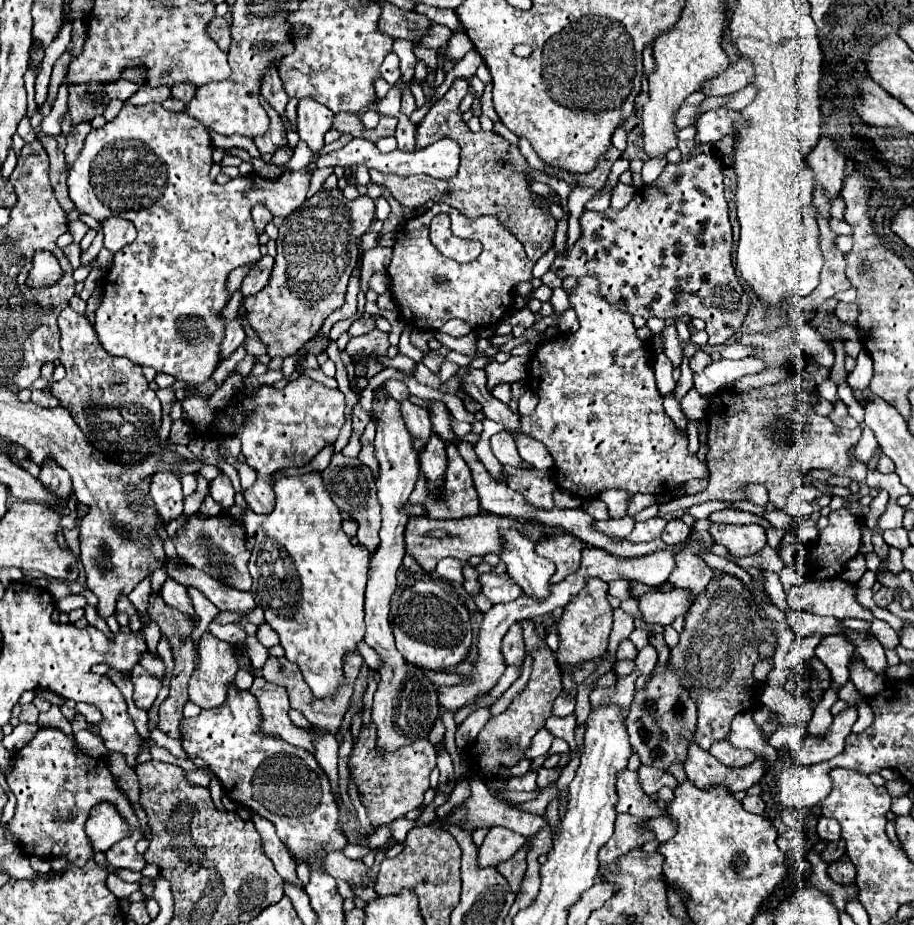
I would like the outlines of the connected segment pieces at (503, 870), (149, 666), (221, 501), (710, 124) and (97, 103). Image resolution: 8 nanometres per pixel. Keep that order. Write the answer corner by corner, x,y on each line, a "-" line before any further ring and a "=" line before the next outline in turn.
528,843
512,859
496,865
496,871
508,881
508,885
512,887
512,891
516,895
520,893
520,883
522,883
524,873
526,873
526,851
528,851
=
146,652
144,655
142,655
142,657
140,657
139,663
152,675
162,679
165,666
160,659
154,658
148,652
=
218,475
212,483
210,483
210,493
214,497
214,501
222,507
222,509
228,509
234,505
234,487
232,487
232,481
228,475
=
720,107
714,111
706,111
696,121
696,141
698,143
714,143
724,135
734,135
734,121
740,115
734,109
=
78,83
68,87
68,91
68,113
72,113
72,125
92,121
98,113
104,113
108,105
104,83

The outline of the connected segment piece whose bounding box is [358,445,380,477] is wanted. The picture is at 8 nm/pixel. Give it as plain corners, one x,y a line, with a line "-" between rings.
364,445
362,449
360,449
360,453
358,453
358,459
360,459
360,463
364,463
366,467
370,467
372,469
372,475
376,477
378,475
378,461
376,461
376,457
374,457
374,445

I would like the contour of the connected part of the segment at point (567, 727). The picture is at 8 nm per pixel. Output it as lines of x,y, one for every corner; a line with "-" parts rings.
568,715
568,717
550,717
548,719
548,723
546,723
546,729
554,735
554,737
560,737
560,739
564,739
568,745
570,745
570,749
574,749
574,745
572,745
572,729
576,727
576,719
574,719
574,715

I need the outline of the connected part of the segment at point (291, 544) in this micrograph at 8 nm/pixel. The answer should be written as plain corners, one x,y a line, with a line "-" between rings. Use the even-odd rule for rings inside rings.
306,473
300,477
280,477
274,481
274,491
276,491
276,509
266,517
266,521
260,525
260,529
256,531
256,543
248,561
248,569
250,575
254,579
252,583
252,593
256,599
256,605
260,605
264,609
266,615
266,623
280,635
280,645
286,651
286,659
296,663
304,675
304,681
308,683
308,687
312,689
312,693
316,697
330,697
338,685
344,683
344,673
342,673
342,659
344,653
348,651
356,651
356,643
360,643
364,639
364,587
366,587
366,575
368,575
368,551
360,545
352,545
348,535
340,529
342,527
342,515
336,507
336,503
332,501
332,497
328,495
322,475
320,473

